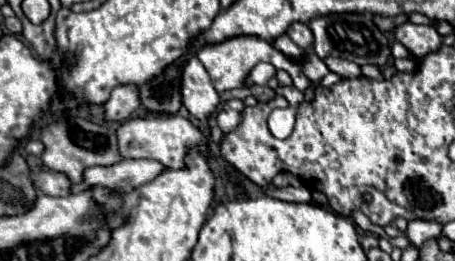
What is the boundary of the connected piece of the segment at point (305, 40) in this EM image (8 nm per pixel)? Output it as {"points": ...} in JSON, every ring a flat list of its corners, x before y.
{"points":[[292,23,292,25,288,27,286,35,288,35,288,37,290,37,298,47,302,47,302,49,310,47,312,41,314,41,312,31,310,31,310,27,308,27,306,23]]}

